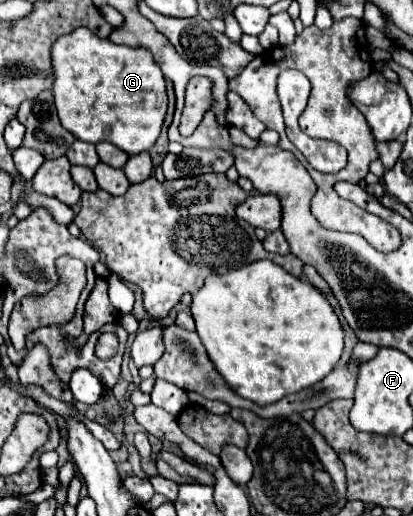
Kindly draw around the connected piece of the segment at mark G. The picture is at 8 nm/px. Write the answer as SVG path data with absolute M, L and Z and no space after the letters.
M80 27L52 45L54 105L66 131L86 143L108 141L128 155L148 151L162 129L166 115L164 75L146 49L132 49L100 39Z

